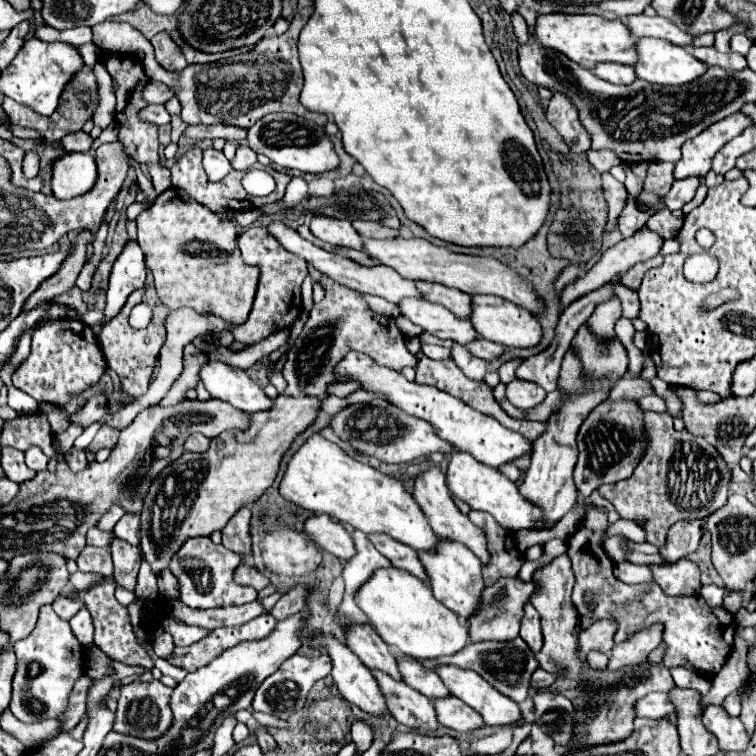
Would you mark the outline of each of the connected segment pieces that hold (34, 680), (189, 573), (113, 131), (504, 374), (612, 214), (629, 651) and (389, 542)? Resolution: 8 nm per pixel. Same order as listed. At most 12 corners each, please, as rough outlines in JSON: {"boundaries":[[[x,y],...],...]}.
{"boundaries":[[[52,606],[14,644],[12,714],[66,710],[84,648]],[[190,538],[170,562],[190,608],[248,604],[242,556]],[[113,121],[88,150],[92,154],[100,144],[118,140],[118,126]],[[510,360],[500,368],[500,382],[508,384],[516,378],[520,360]],[[604,172],[608,186],[608,228],[618,222],[626,204],[624,186],[610,172]],[[660,624],[612,648],[608,668],[640,664],[662,642]],[[390,536],[368,538],[394,568],[428,582],[416,550]]]}

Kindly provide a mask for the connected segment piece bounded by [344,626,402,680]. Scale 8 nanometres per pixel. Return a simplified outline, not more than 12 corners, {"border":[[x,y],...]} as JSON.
{"border":[[370,628],[346,632],[346,646],[370,668],[402,680],[388,644]]}

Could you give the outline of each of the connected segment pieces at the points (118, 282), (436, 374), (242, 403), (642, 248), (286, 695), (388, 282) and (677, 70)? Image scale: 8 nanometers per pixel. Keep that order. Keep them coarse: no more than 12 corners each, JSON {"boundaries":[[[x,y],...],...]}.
{"boundaries":[[[128,242],[114,262],[104,318],[112,320],[126,298],[144,286],[144,254],[136,242]],[[420,352],[416,382],[440,388],[528,440],[544,422],[514,420],[486,382],[466,378],[452,358]],[[222,362],[200,370],[206,390],[256,414],[272,408],[264,390]],[[648,226],[608,248],[562,292],[562,308],[616,274],[658,256],[664,238]],[[294,654],[256,690],[252,708],[286,720],[314,682],[332,670],[328,654]],[[274,222],[288,252],[356,292],[392,304],[422,298],[416,282],[390,266],[362,266],[326,252]],[[658,38],[636,44],[636,74],[682,86],[706,72],[684,48]]]}

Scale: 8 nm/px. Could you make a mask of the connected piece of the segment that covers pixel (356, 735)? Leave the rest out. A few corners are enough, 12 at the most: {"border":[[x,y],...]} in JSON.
{"border":[[364,722],[352,726],[356,754],[366,752],[366,734],[372,734]]}

